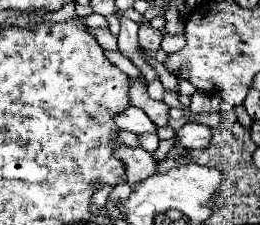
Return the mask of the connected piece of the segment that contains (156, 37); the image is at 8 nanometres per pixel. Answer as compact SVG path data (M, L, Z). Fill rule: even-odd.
M141 26L139 28L139 42L141 42L141 48L143 50L149 50L149 52L155 52L161 48L161 34L157 30L153 30L151 26Z

